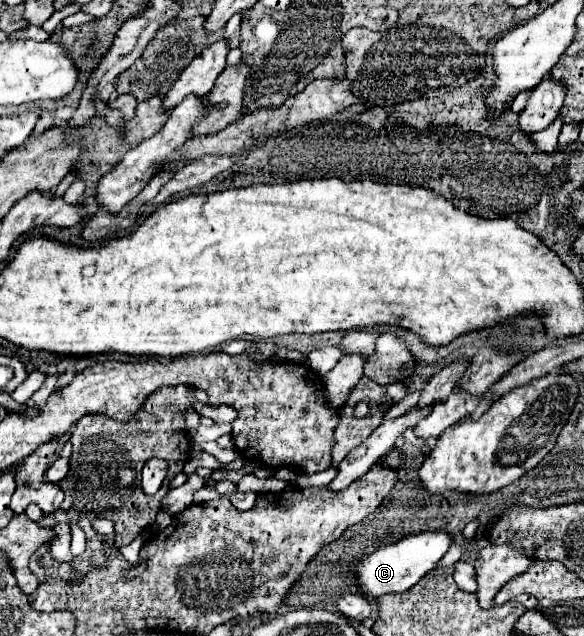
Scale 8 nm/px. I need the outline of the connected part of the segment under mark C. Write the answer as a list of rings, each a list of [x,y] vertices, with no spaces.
[[[427,530],[419,534],[411,534],[401,538],[395,544],[379,546],[375,552],[359,558],[355,566],[357,588],[367,598],[379,598],[383,594],[401,594],[413,588],[423,576],[433,572],[439,566],[439,560],[449,550],[453,542],[453,534],[445,530]]]

